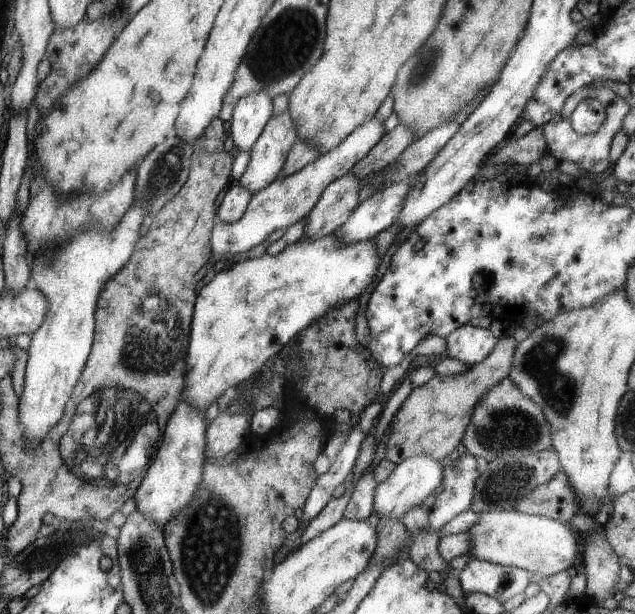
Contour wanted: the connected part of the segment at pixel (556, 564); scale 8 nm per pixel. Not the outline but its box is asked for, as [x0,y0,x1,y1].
[468,510,578,577]

